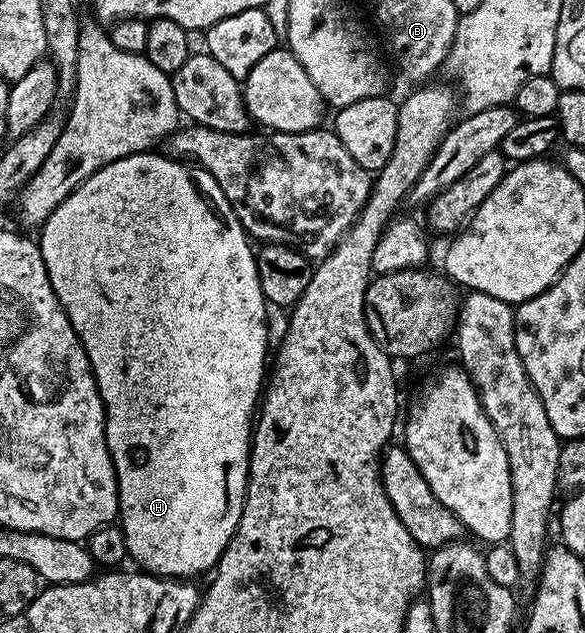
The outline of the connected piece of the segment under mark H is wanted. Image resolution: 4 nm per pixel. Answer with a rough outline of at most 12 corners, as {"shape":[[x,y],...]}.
{"shape":[[127,155],[39,228],[128,559],[211,572],[268,311],[218,181]]}

